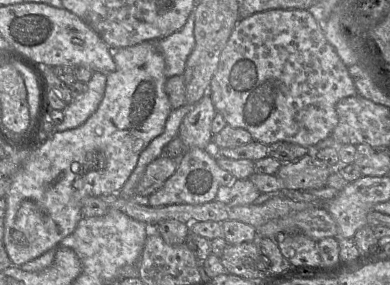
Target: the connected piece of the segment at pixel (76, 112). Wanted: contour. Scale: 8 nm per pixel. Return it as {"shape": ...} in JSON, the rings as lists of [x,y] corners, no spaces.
{"shape":[[[93,73],[86,84],[86,90],[73,100],[63,110],[64,119],[54,126],[54,132],[65,131],[82,125],[99,107],[105,93],[107,74]]]}

